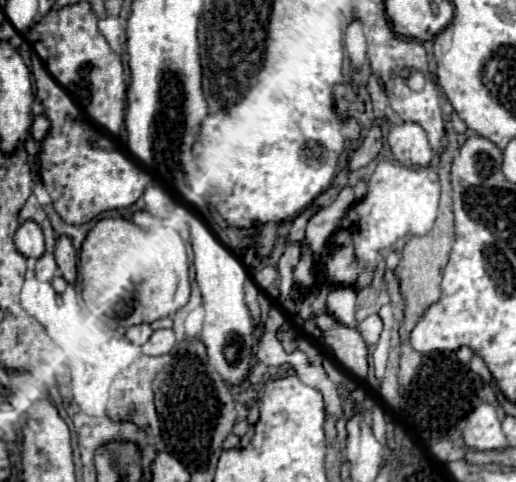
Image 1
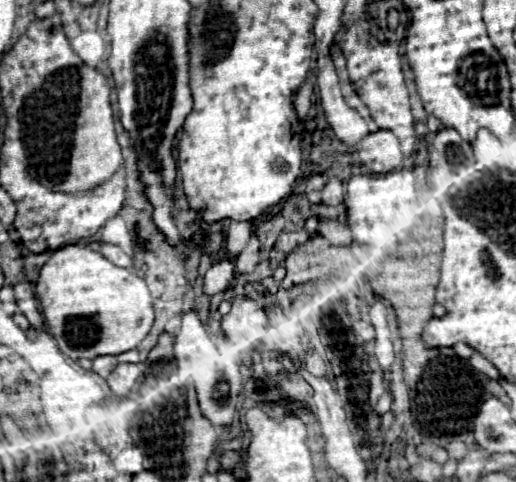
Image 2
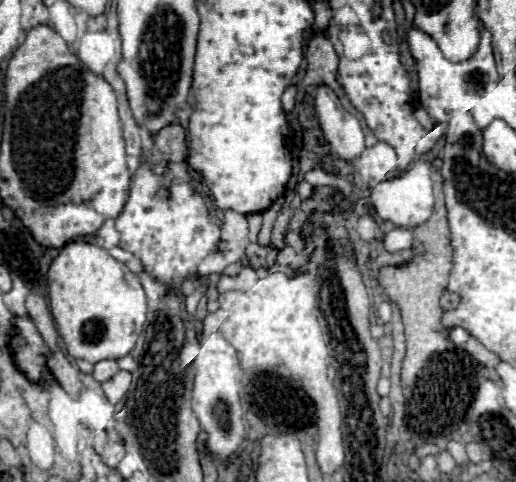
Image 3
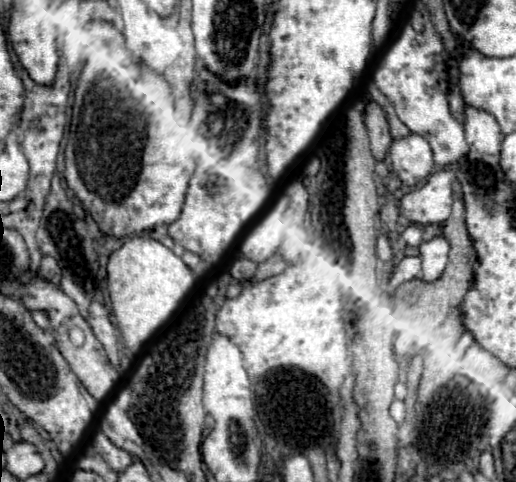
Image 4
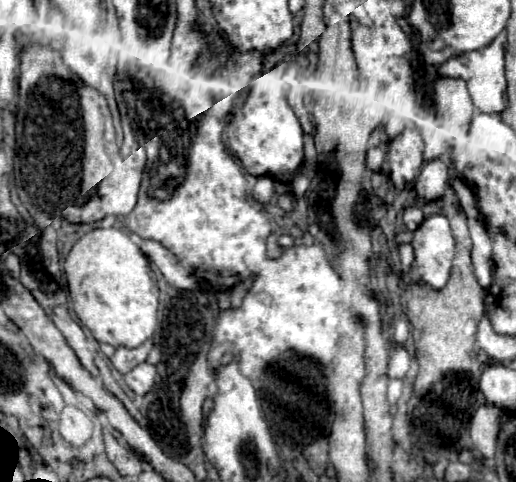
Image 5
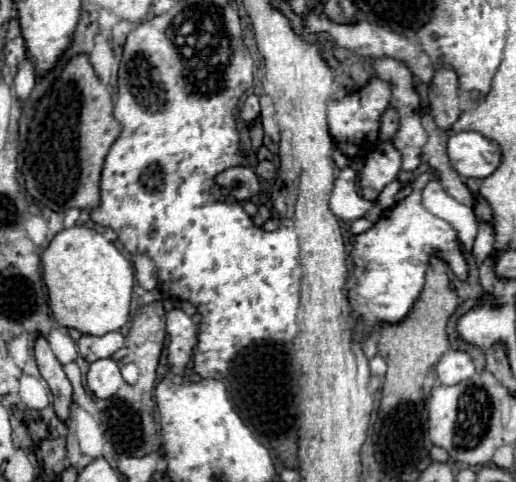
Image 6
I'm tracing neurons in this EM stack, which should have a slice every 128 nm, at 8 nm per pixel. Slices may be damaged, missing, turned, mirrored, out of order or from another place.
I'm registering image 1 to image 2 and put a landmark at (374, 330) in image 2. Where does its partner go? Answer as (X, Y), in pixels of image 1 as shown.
(377, 333)

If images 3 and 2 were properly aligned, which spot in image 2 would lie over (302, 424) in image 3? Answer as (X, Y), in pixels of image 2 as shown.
(307, 422)

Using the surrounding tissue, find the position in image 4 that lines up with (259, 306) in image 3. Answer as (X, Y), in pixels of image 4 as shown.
(273, 310)

